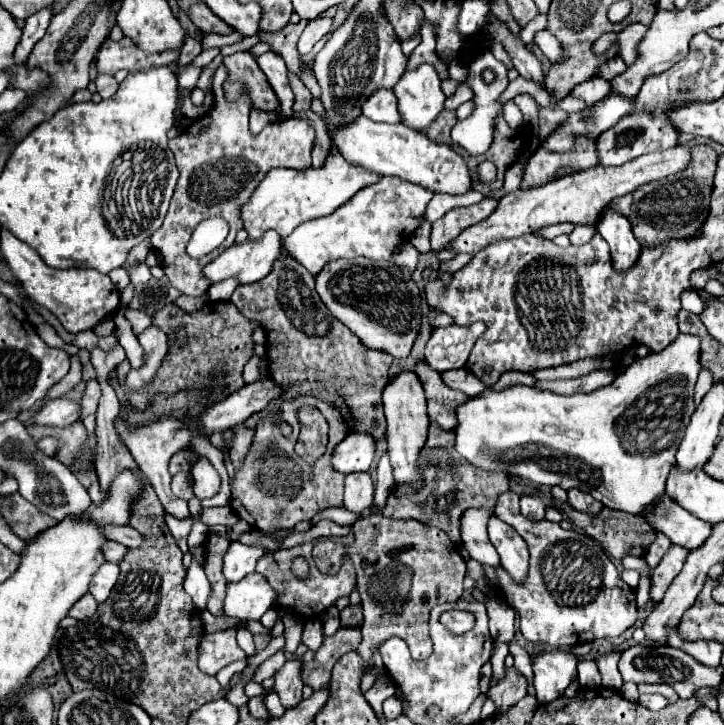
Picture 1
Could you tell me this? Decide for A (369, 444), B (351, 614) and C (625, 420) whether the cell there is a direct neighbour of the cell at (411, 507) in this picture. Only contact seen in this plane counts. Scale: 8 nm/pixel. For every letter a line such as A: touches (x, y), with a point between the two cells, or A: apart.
A: apart
B: apart
C: touches (473, 464)

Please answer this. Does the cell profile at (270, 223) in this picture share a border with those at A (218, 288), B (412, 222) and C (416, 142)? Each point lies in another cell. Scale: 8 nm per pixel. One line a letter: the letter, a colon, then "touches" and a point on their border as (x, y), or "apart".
A: apart
B: touches (332, 211)
C: touches (354, 163)

